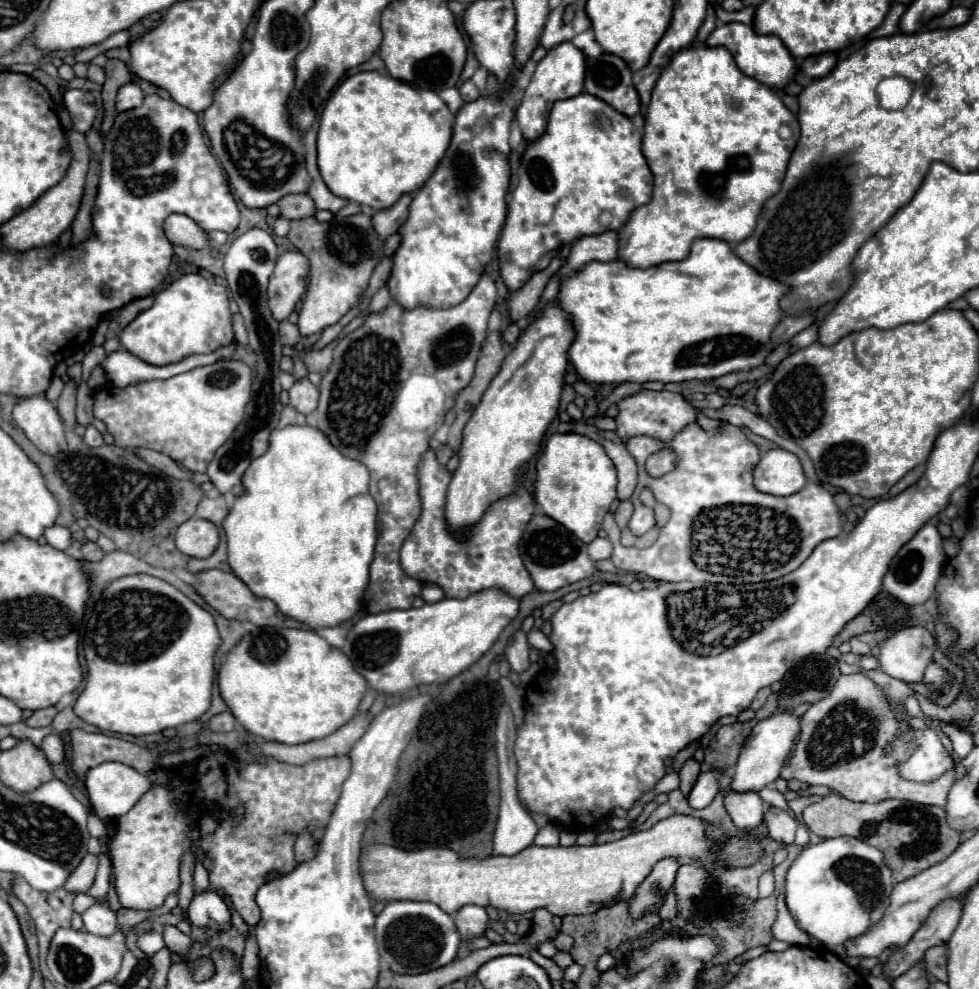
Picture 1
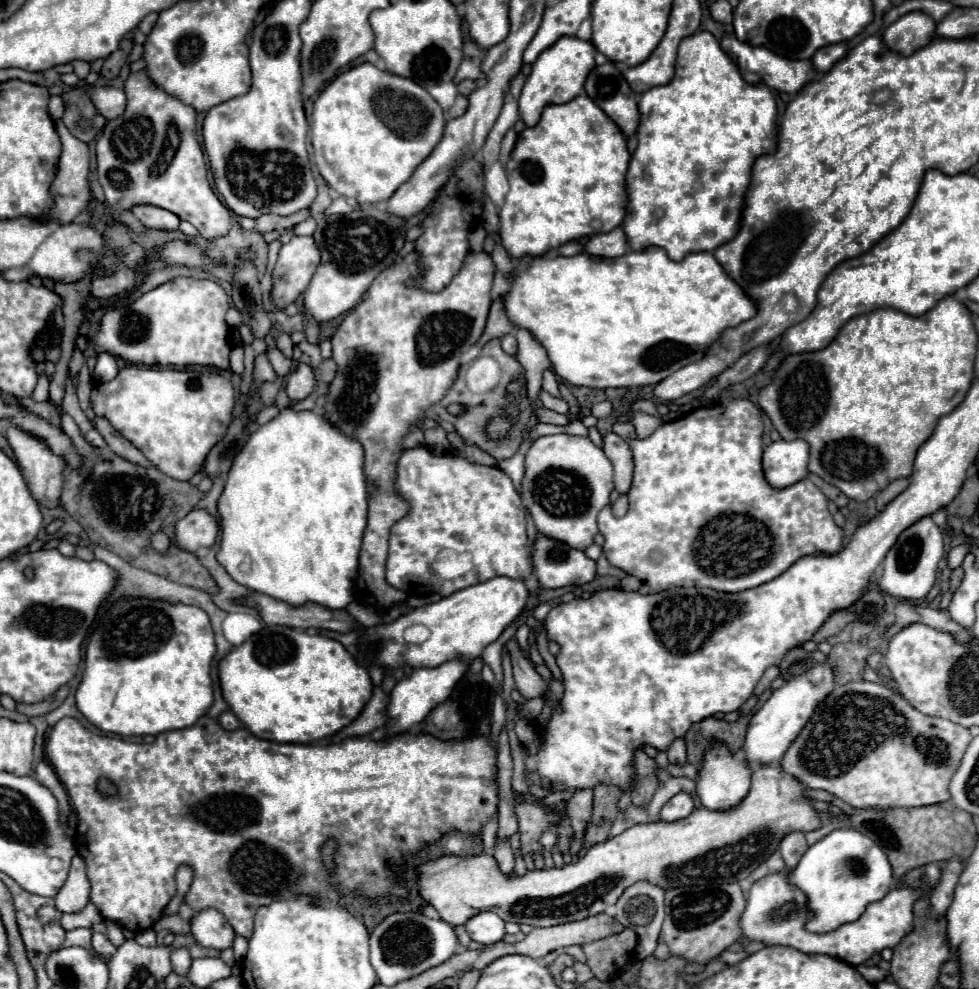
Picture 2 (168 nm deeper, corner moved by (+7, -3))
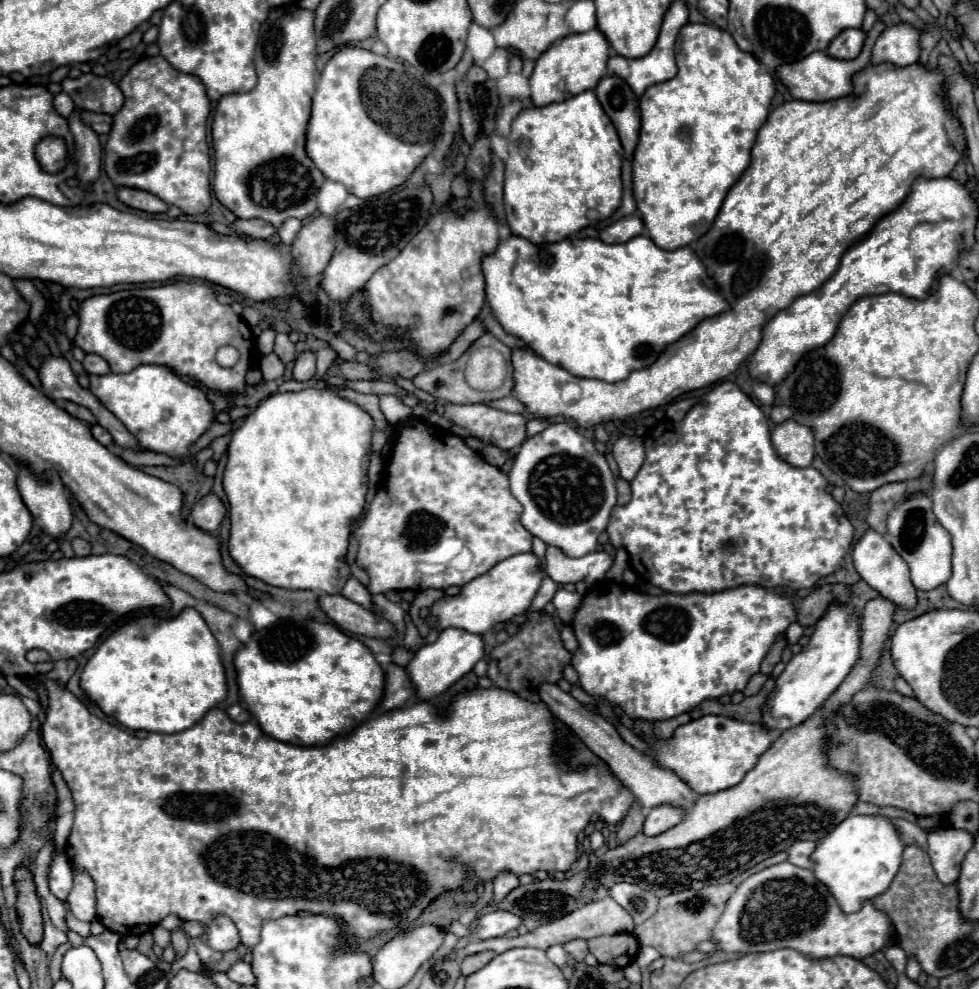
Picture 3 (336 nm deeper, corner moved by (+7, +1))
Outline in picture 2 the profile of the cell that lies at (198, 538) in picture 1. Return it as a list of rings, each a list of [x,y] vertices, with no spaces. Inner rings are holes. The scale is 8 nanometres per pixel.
[[[192,510],[176,522],[176,546],[186,552],[210,548],[216,542],[218,524],[206,510]]]

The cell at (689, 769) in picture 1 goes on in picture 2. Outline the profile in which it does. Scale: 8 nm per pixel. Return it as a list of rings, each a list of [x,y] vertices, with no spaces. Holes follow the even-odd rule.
[[[678,738],[678,740],[674,740],[672,742],[672,746],[668,748],[668,760],[670,760],[670,764],[678,764],[678,766],[684,766],[686,764],[686,744],[684,744],[684,740],[682,738]]]

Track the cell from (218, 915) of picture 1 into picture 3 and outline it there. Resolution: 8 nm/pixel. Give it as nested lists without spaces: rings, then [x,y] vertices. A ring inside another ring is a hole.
[[[216,916],[216,918],[206,926],[204,940],[208,942],[210,948],[214,948],[214,950],[218,950],[218,952],[236,950],[236,948],[240,946],[238,928],[234,926],[234,922],[232,922],[228,916]]]

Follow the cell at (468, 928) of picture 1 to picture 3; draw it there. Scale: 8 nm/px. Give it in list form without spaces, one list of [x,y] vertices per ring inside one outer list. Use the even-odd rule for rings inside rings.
[[[498,910],[498,912],[490,912],[490,914],[480,916],[474,934],[476,934],[480,940],[488,940],[488,938],[504,936],[506,932],[516,930],[520,924],[522,924],[520,916],[516,916],[516,914],[512,914],[512,912],[502,912],[502,910]]]

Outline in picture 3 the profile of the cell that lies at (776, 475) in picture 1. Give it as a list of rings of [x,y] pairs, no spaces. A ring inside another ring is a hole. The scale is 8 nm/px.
[[[784,420],[772,430],[772,444],[776,452],[792,466],[804,468],[814,458],[814,436],[808,426],[796,424],[796,420]]]

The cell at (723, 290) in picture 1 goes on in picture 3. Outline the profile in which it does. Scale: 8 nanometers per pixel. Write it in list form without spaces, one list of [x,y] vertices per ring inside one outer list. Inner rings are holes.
[[[510,234],[506,240],[498,242],[498,246],[492,254],[484,256],[482,272],[486,278],[486,300],[492,308],[492,314],[504,328],[504,332],[520,338],[534,350],[534,354],[538,354],[540,358],[548,360],[554,366],[560,366],[560,368],[572,372],[578,378],[596,378],[596,380],[604,380],[604,382],[624,380],[632,370],[640,370],[640,368],[646,368],[648,364],[652,364],[668,344],[676,342],[680,336],[690,332],[700,320],[728,310],[728,302],[724,300],[724,296],[720,296],[714,280],[706,274],[704,264],[700,264],[700,260],[692,248],[684,246],[684,248],[678,248],[672,252],[664,252],[648,236],[636,236],[624,244],[604,244],[598,238],[582,238],[582,240],[580,238],[572,238],[572,240],[566,238],[566,240],[560,240],[554,244],[532,244],[526,238]]]

